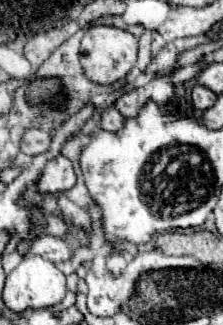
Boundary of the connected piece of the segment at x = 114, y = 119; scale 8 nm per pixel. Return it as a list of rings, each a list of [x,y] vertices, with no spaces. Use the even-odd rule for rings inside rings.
[[[108,107],[100,115],[100,127],[104,131],[118,131],[122,127],[122,115],[114,107]]]

